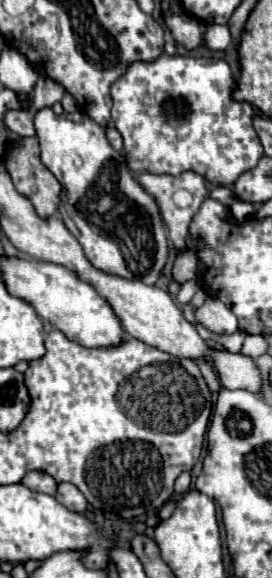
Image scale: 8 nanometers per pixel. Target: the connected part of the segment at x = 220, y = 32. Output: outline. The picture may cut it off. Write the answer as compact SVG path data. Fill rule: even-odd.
M210 26L206 28L204 36L202 36L202 46L208 48L208 50L226 50L228 44L230 44L230 32L226 26Z

